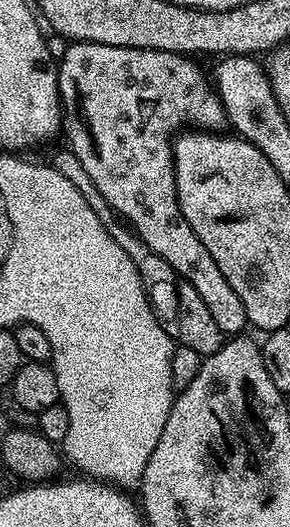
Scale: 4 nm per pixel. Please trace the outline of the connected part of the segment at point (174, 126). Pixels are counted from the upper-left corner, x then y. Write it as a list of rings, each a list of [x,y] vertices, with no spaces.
[[[94,42],[69,43],[66,54],[58,61],[58,90],[60,91],[62,105],[62,132],[65,137],[68,135],[67,147],[71,148],[72,153],[78,158],[78,162],[82,162],[82,170],[86,170],[90,182],[94,182],[96,196],[99,199],[104,199],[120,215],[117,217],[127,221],[132,231],[142,238],[142,242],[146,242],[146,246],[150,246],[150,250],[154,250],[154,254],[162,254],[162,258],[166,258],[166,262],[170,262],[170,266],[179,274],[181,280],[190,282],[190,286],[194,286],[194,290],[198,290],[198,294],[202,294],[202,302],[206,302],[206,306],[210,306],[210,314],[214,314],[214,322],[218,322],[220,332],[240,334],[249,327],[246,318],[246,306],[242,306],[242,298],[238,298],[238,294],[234,294],[234,286],[230,286],[226,282],[226,278],[222,278],[222,270],[218,270],[218,262],[214,262],[214,258],[210,258],[210,250],[206,250],[206,246],[202,246],[198,234],[194,234],[194,230],[190,230],[190,222],[186,222],[176,197],[176,162],[172,158],[172,146],[178,133],[181,130],[220,130],[226,124],[224,107],[220,101],[220,95],[216,93],[209,73],[207,76],[192,60],[195,59],[191,55],[178,52],[127,48],[126,46],[106,46]]]

